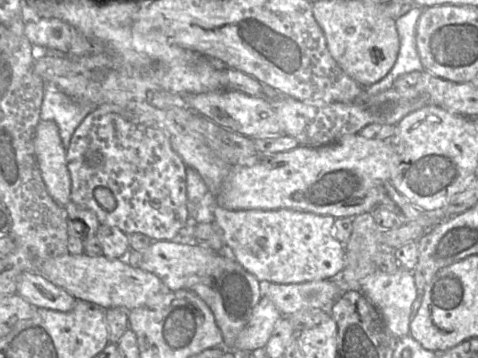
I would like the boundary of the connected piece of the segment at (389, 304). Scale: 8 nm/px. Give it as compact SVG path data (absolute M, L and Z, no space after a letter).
M399 268L395 273L388 274L377 270L360 283L359 290L376 307L396 338L409 334L412 304L418 295L412 271Z

